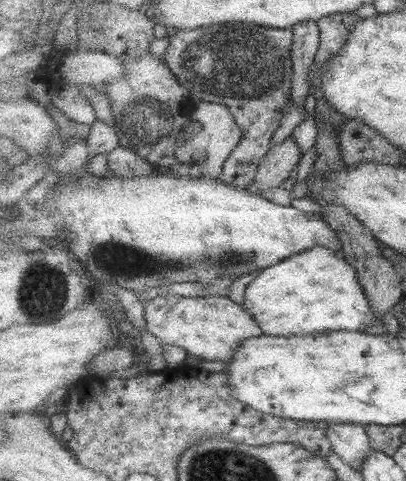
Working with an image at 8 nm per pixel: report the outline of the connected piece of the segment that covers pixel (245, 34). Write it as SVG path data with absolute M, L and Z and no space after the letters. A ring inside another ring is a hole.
M231 21L207 25L195 30L179 30L169 38L169 47L161 56L177 75L181 85L190 90L194 97L202 98L205 102L228 106L244 131L241 145L237 146L225 161L225 174L218 176L229 186L250 190L253 194L262 194L253 181L259 171L261 160L273 147L271 138L281 126L285 116L285 106L289 98L292 98L293 76L295 76L293 38L295 33L292 28L274 29L247 21Z

